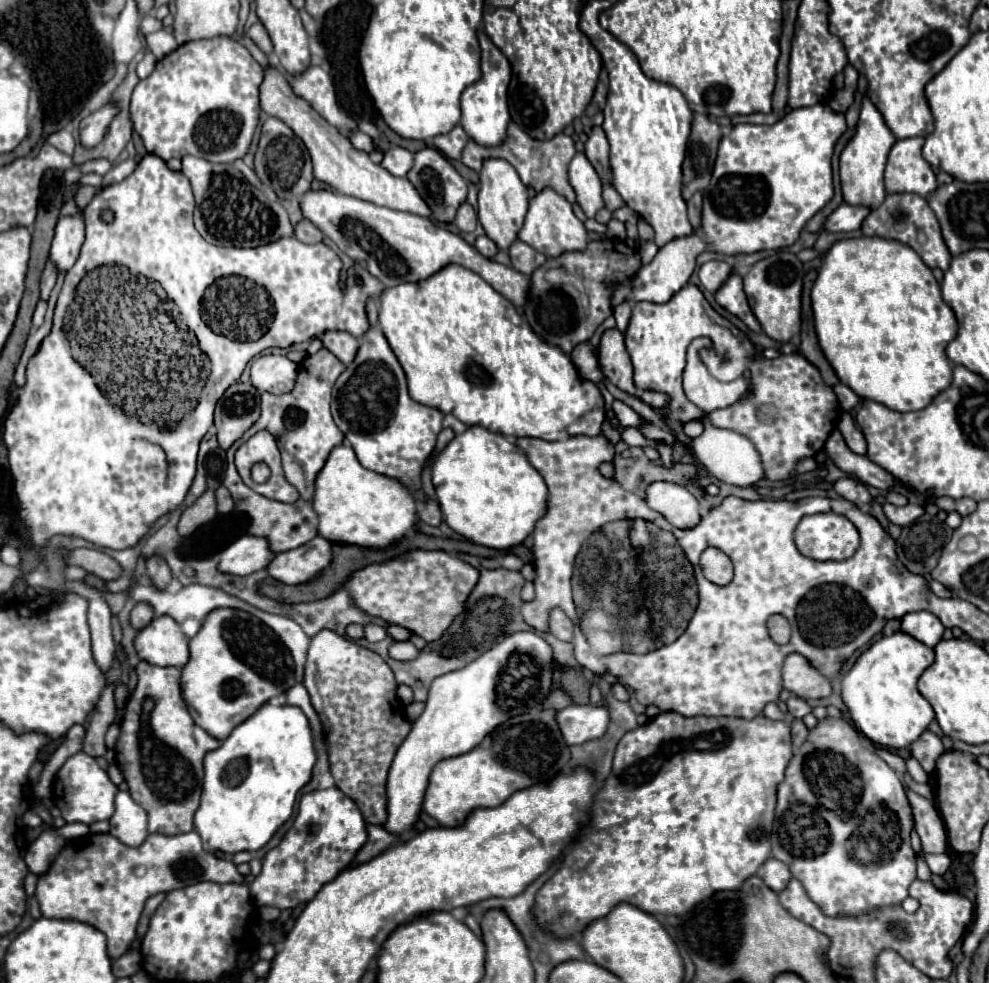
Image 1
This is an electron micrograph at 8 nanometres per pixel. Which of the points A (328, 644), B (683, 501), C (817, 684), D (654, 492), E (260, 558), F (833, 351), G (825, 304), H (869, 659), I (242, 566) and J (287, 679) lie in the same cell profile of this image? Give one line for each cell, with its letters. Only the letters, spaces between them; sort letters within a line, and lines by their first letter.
A
B D
C
E I
F G
H
J

